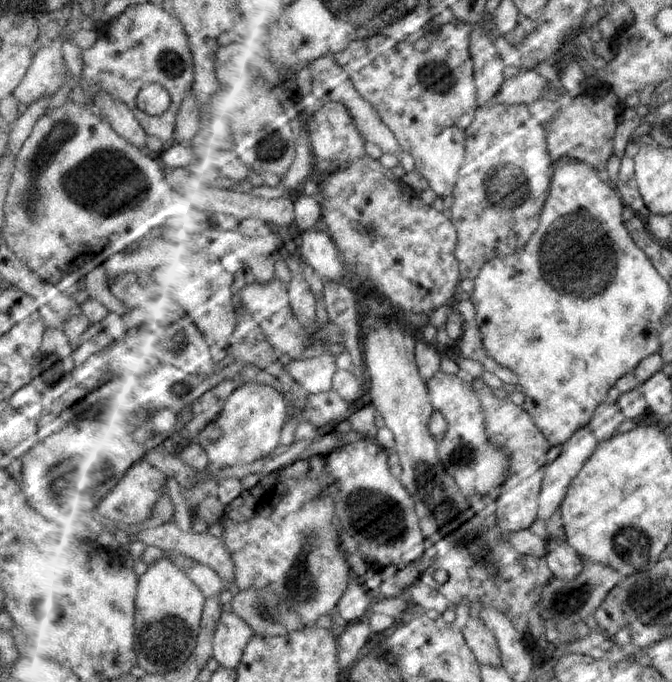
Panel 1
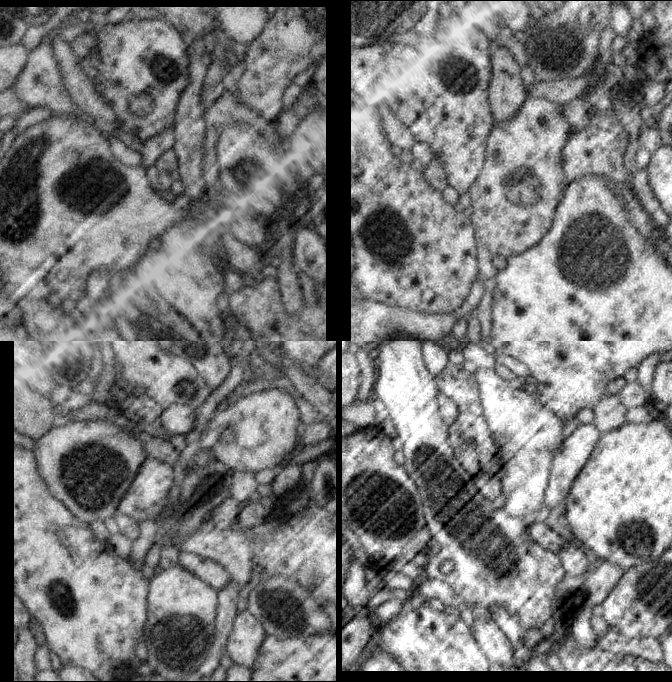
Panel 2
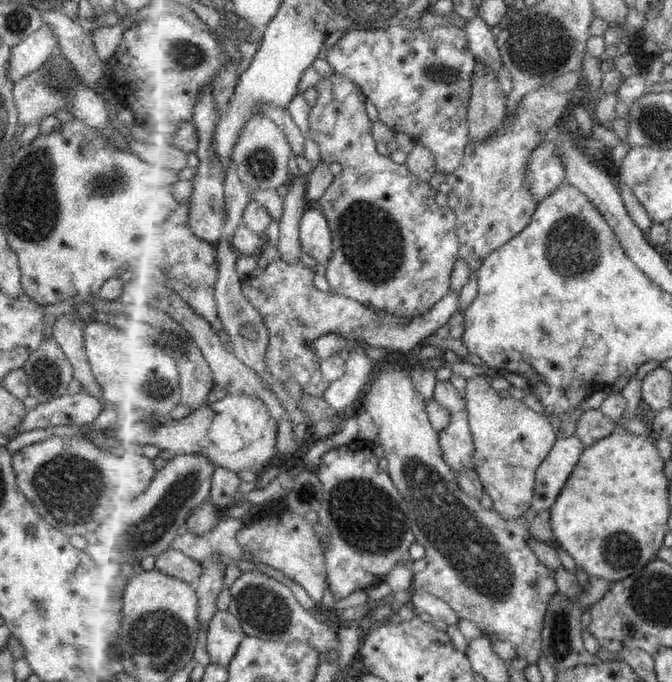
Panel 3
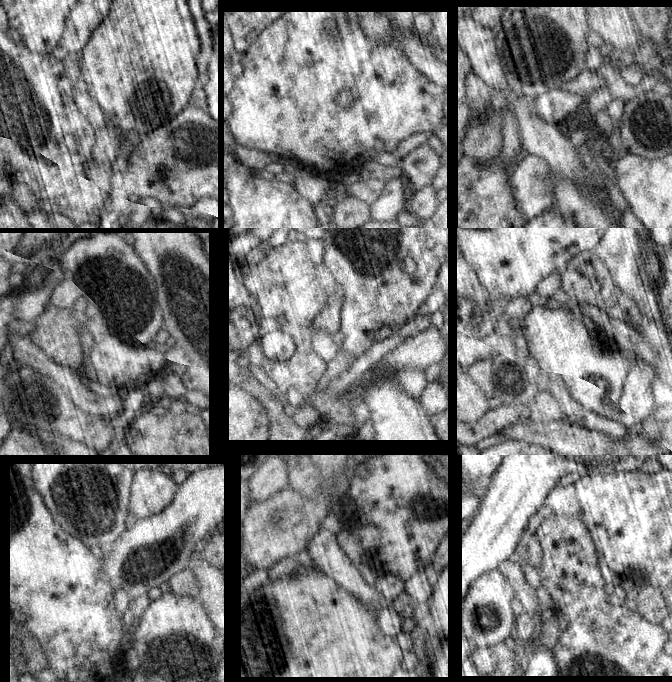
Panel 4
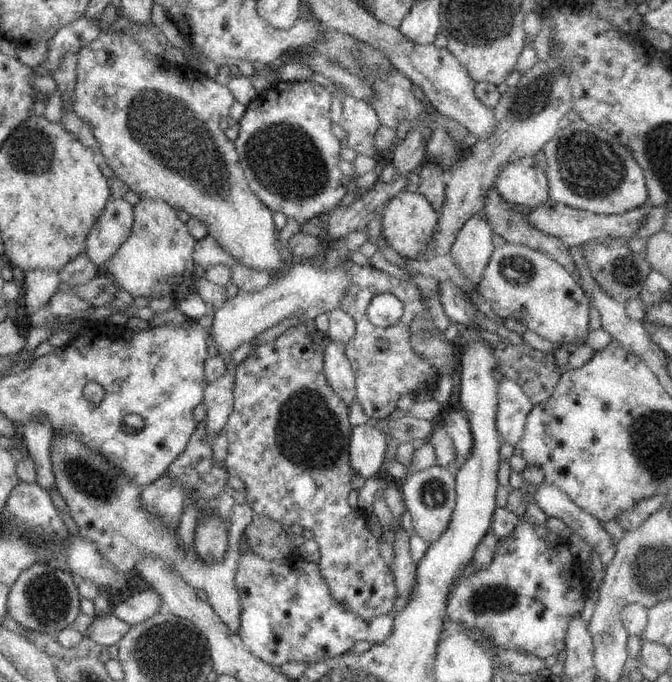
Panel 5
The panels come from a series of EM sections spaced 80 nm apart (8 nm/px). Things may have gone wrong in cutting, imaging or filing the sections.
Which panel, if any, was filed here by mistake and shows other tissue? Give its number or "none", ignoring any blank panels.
none

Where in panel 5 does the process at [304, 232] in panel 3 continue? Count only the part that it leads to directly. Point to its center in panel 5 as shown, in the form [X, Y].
[367, 449]

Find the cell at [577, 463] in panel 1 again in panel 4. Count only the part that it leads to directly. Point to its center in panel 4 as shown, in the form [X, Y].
[89, 12]

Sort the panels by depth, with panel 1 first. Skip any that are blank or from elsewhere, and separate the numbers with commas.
1, 2, 3, 4, 5

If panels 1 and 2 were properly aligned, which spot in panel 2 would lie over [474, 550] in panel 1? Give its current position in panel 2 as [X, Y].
[483, 540]

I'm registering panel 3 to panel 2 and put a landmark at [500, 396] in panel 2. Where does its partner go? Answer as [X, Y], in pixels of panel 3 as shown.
[489, 406]

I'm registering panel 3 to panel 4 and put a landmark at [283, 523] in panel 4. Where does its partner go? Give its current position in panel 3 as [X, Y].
[54, 86]

